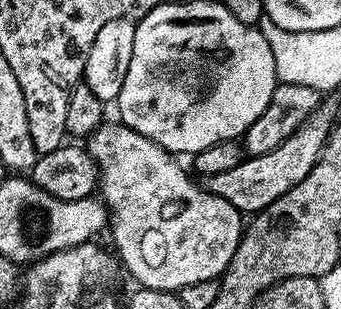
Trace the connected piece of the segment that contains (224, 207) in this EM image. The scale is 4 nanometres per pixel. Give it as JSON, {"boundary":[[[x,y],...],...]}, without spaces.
{"boundary":[[[103,124],[94,134],[89,135],[87,139],[87,149],[89,155],[97,163],[99,171],[99,198],[104,202],[108,217],[111,219],[111,230],[113,226],[113,242],[117,245],[117,254],[121,257],[123,265],[129,269],[131,277],[137,281],[138,287],[146,290],[168,290],[170,292],[179,292],[187,284],[199,284],[199,280],[211,280],[212,278],[220,279],[225,273],[225,269],[231,264],[231,260],[235,256],[235,252],[241,243],[241,235],[243,233],[242,211],[234,208],[231,204],[227,204],[227,200],[223,200],[223,196],[215,196],[210,190],[205,189],[200,181],[192,182],[189,179],[190,171],[180,166],[178,159],[169,151],[165,150],[159,144],[155,144],[147,136],[143,136],[139,132],[135,132],[124,124],[116,124],[117,126],[109,126]]]}

